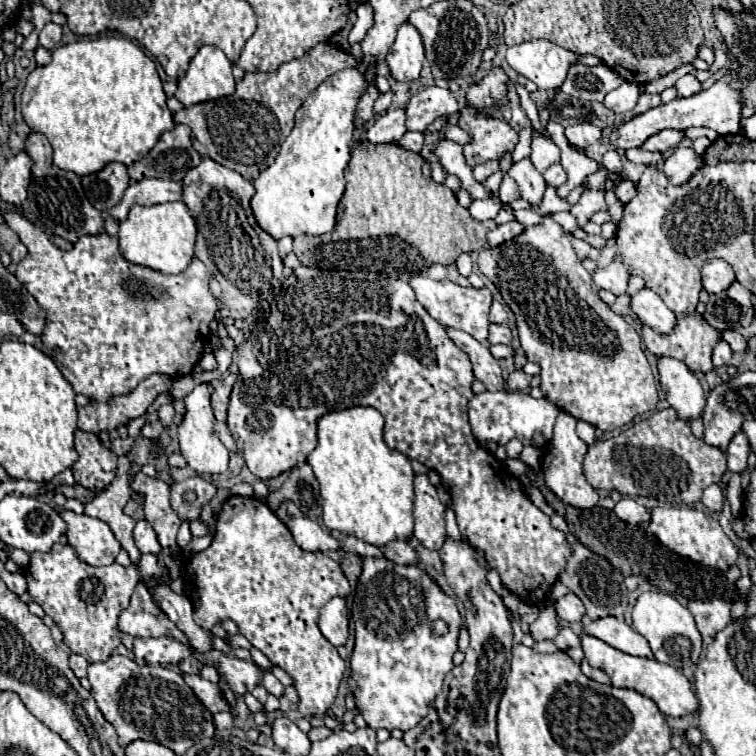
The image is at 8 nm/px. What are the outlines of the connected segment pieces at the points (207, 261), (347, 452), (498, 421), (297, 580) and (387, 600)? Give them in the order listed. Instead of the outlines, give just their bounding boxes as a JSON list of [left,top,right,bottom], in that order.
[[183,156,285,318],[309,406,413,546],[467,392,559,446],[181,496,351,716],[351,556,461,732]]

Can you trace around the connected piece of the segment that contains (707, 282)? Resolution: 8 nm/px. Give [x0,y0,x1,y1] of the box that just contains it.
[701,260,735,294]

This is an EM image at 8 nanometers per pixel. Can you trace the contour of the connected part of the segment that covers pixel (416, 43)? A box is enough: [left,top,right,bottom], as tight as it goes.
[387,22,425,82]

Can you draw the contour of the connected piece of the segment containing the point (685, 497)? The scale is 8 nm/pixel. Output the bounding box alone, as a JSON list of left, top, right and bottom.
[583,408,725,504]

